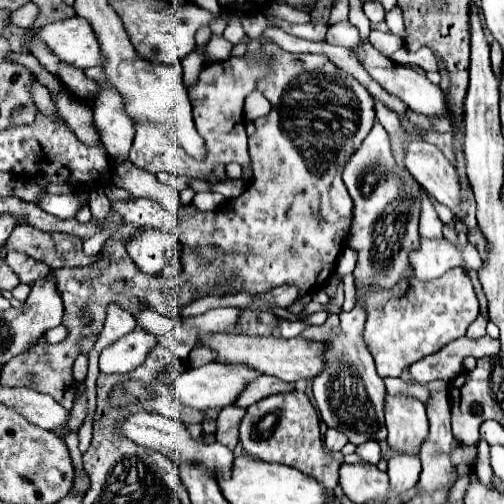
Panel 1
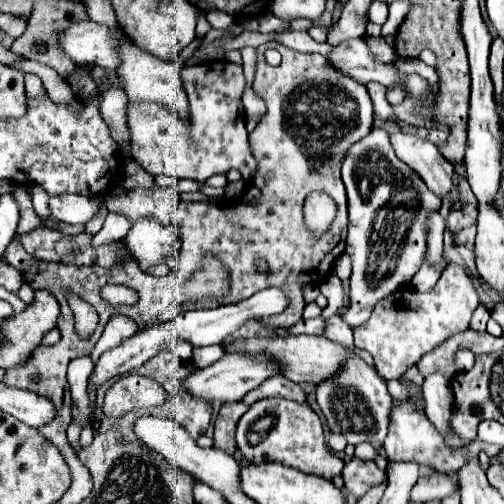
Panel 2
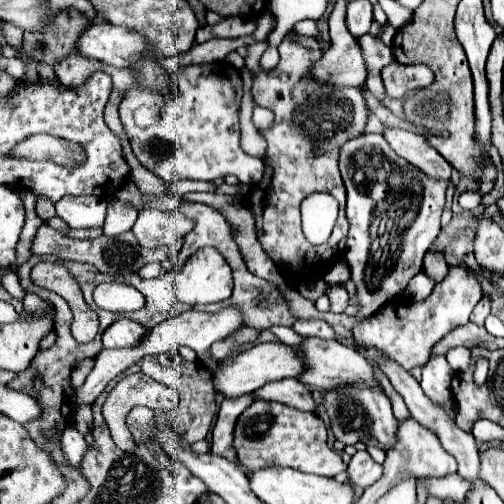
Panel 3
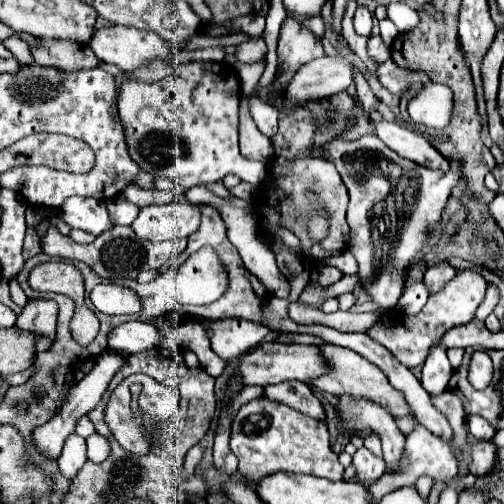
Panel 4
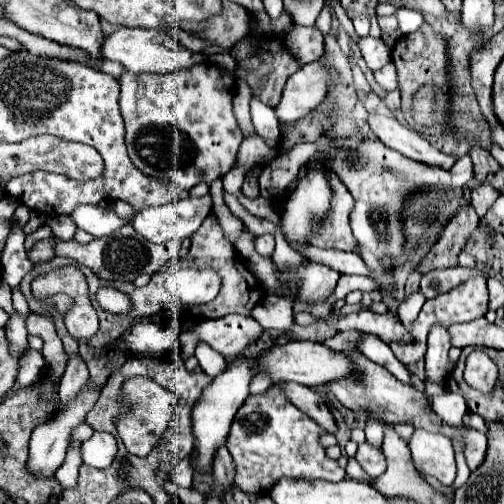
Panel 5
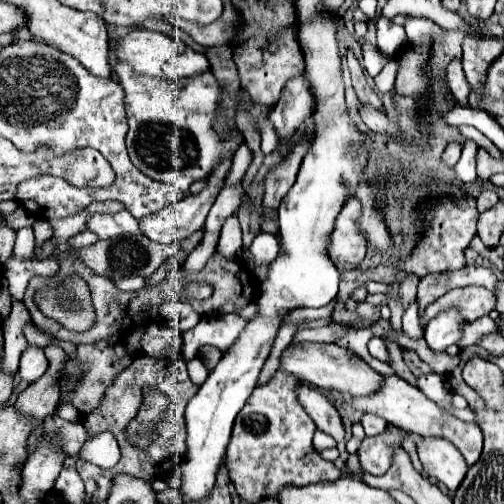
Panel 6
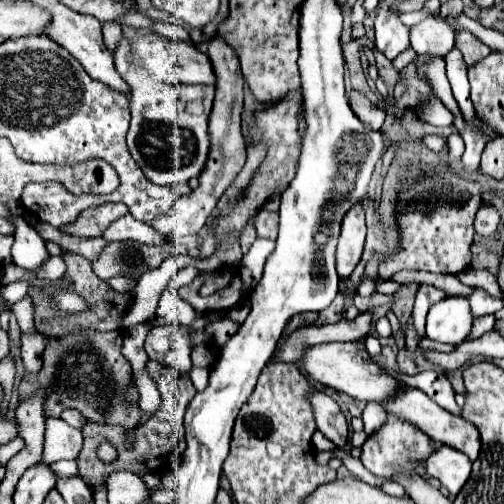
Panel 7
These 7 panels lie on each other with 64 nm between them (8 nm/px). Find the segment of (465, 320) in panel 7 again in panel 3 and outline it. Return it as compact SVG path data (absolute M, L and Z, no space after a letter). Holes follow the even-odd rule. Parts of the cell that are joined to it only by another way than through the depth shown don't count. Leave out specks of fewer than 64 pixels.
M438 356L436 360L428 360L424 364L420 386L424 394L442 408L448 402L448 398L452 398L450 380L452 380L452 368L448 366L446 358Z

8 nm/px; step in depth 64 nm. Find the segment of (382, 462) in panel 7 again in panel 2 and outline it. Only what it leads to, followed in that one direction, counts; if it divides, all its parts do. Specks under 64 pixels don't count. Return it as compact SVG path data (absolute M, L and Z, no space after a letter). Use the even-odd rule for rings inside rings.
M352 458L344 464L342 470L344 488L346 492L354 494L356 498L362 498L370 488L380 486L386 482L386 472L382 472L374 462Z

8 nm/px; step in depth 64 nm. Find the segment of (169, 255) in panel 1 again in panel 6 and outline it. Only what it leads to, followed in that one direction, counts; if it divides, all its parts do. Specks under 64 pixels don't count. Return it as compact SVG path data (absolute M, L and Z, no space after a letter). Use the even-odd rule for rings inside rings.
M232 158L224 160L218 166L218 170L206 180L206 188L200 194L190 194L190 196L166 206L160 212L154 212L154 214L148 214L148 216L140 218L138 226L144 232L144 236L148 236L152 242L158 242L158 244L170 244L170 242L180 242L180 240L192 236L194 232L202 230L204 228L204 220L206 220L206 216L208 216L208 212L210 212L210 208L212 208L212 204L214 204L214 200L216 200L216 196L220 192L218 188L222 186L222 182L224 182L224 178L226 178L226 174L230 170L230 164L232 164Z

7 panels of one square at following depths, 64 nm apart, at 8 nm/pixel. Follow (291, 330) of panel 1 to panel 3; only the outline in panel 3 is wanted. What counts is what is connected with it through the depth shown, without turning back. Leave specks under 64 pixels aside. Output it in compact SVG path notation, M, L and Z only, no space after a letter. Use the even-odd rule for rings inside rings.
M298 320L292 326L292 330L300 336L316 336L316 338L326 338L326 340L336 340L336 334L326 320Z

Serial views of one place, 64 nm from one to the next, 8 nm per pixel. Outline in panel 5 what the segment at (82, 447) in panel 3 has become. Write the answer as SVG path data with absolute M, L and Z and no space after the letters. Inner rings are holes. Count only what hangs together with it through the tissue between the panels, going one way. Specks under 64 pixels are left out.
M70 442L66 458L62 462L62 466L56 470L56 478L62 484L62 488L70 488L76 484L78 478L78 470L82 466L82 442Z

